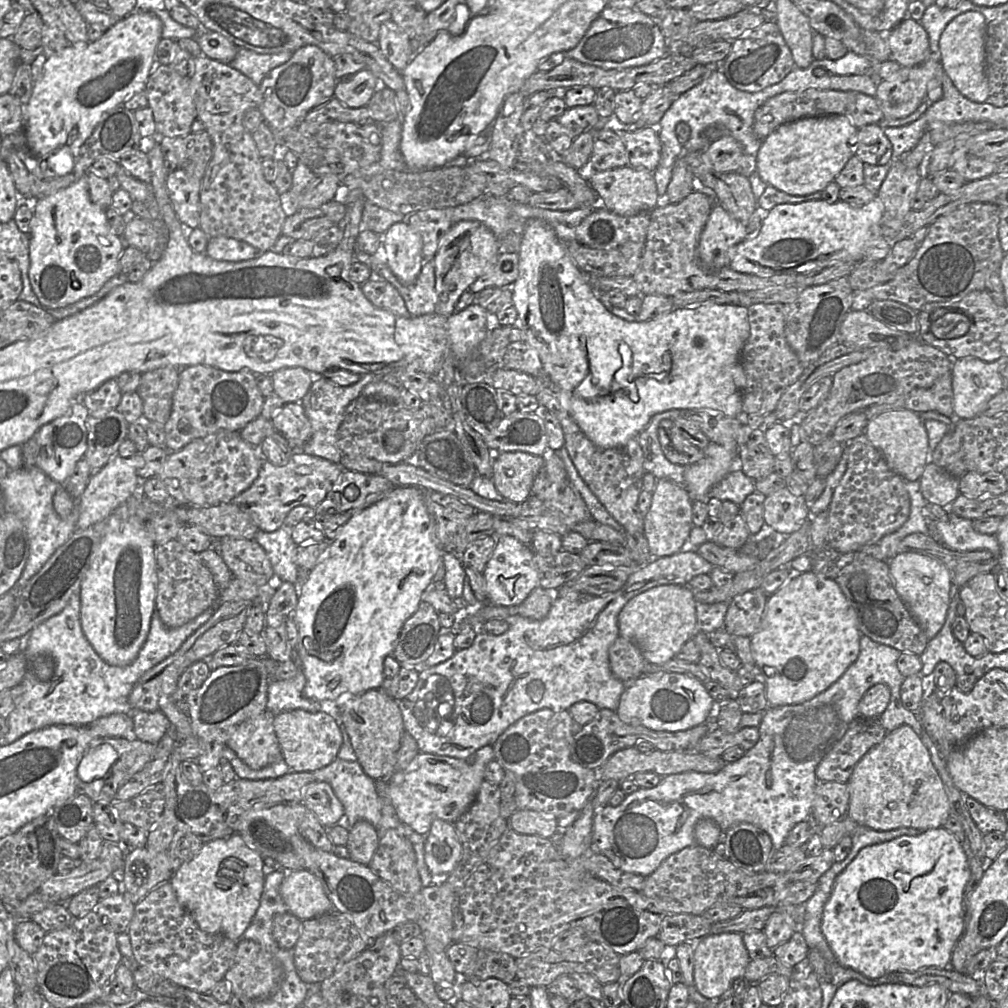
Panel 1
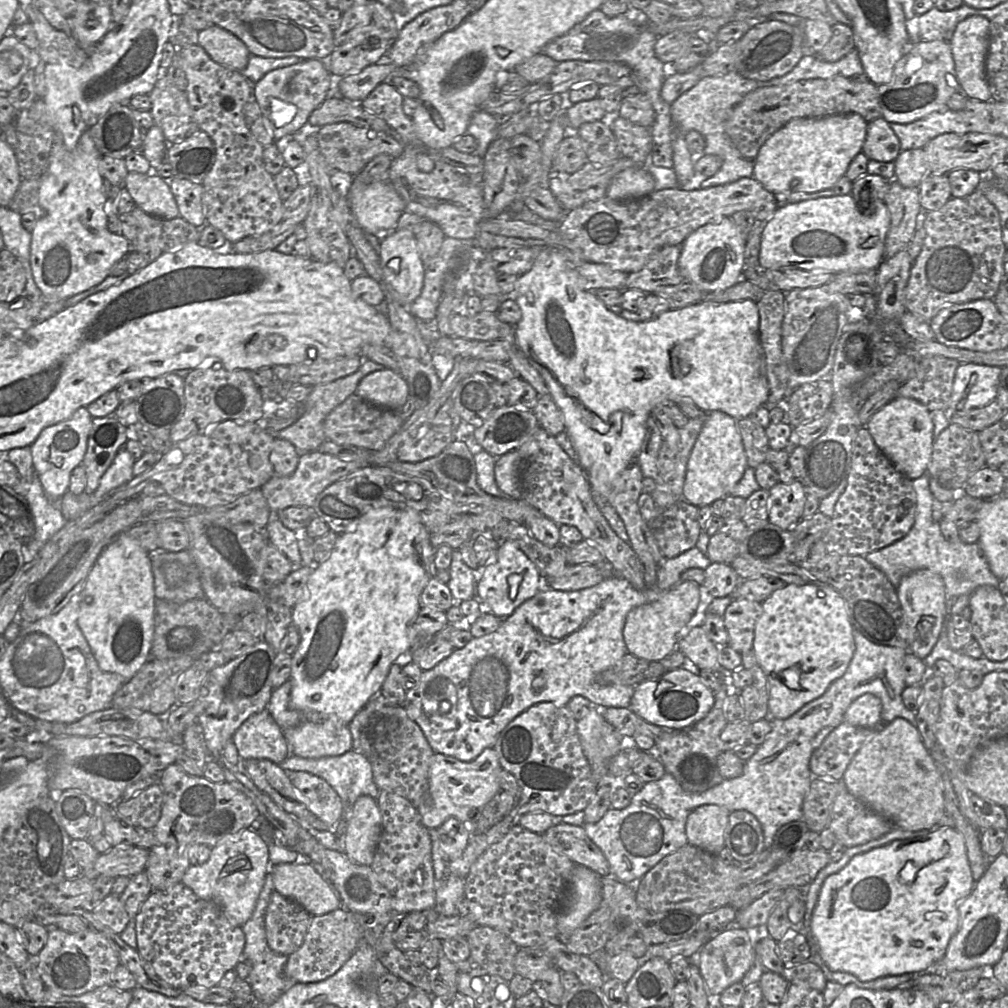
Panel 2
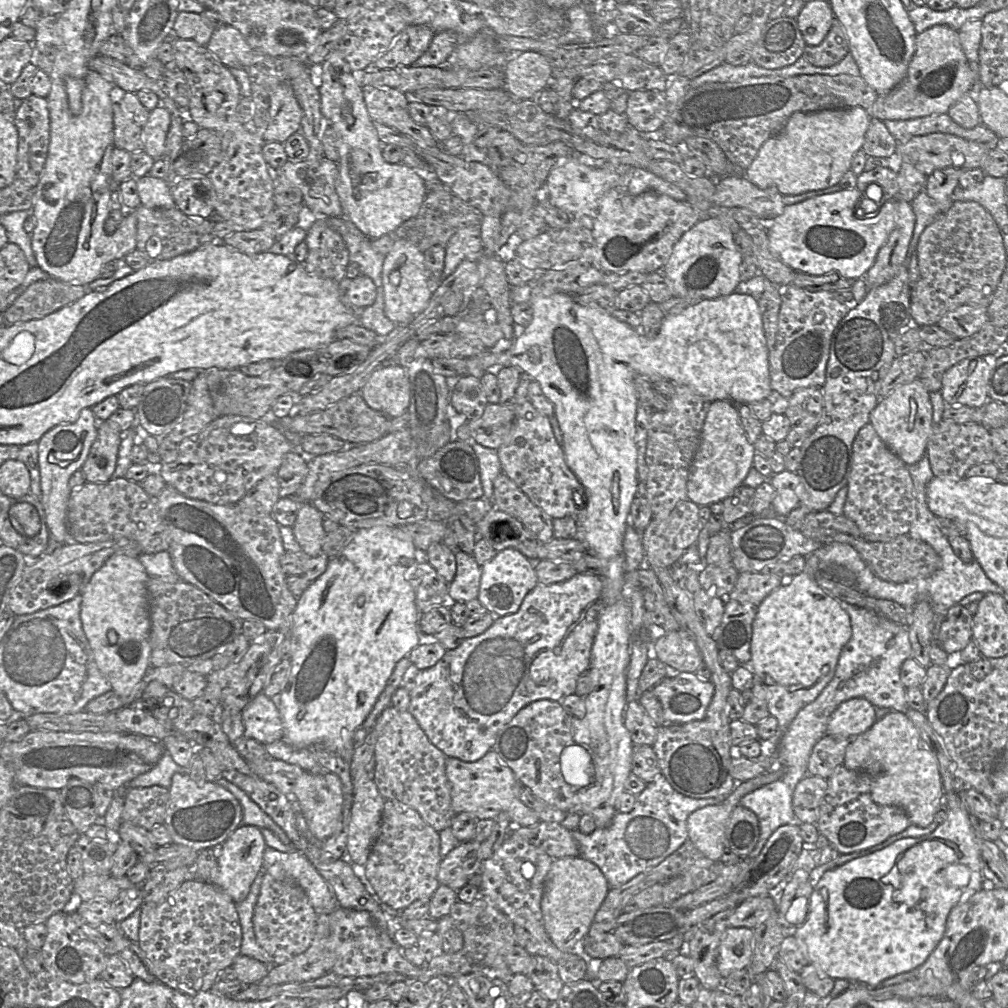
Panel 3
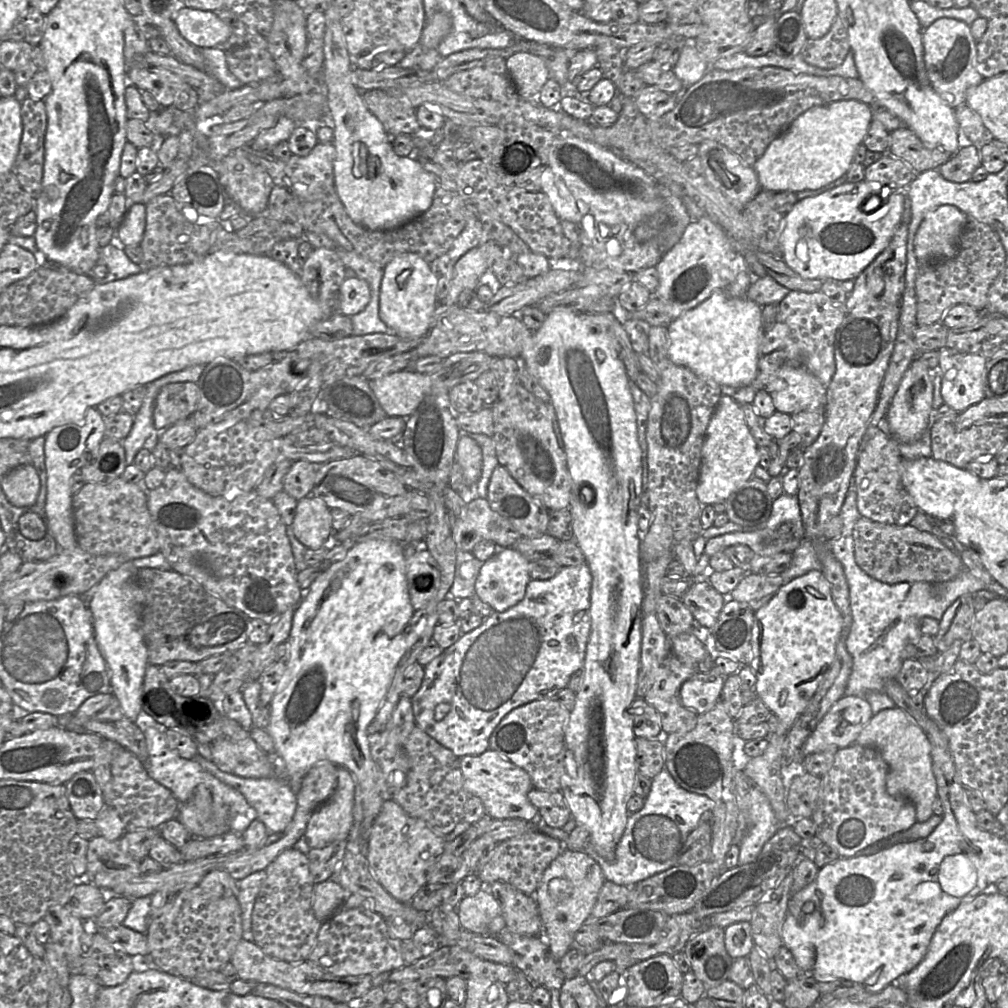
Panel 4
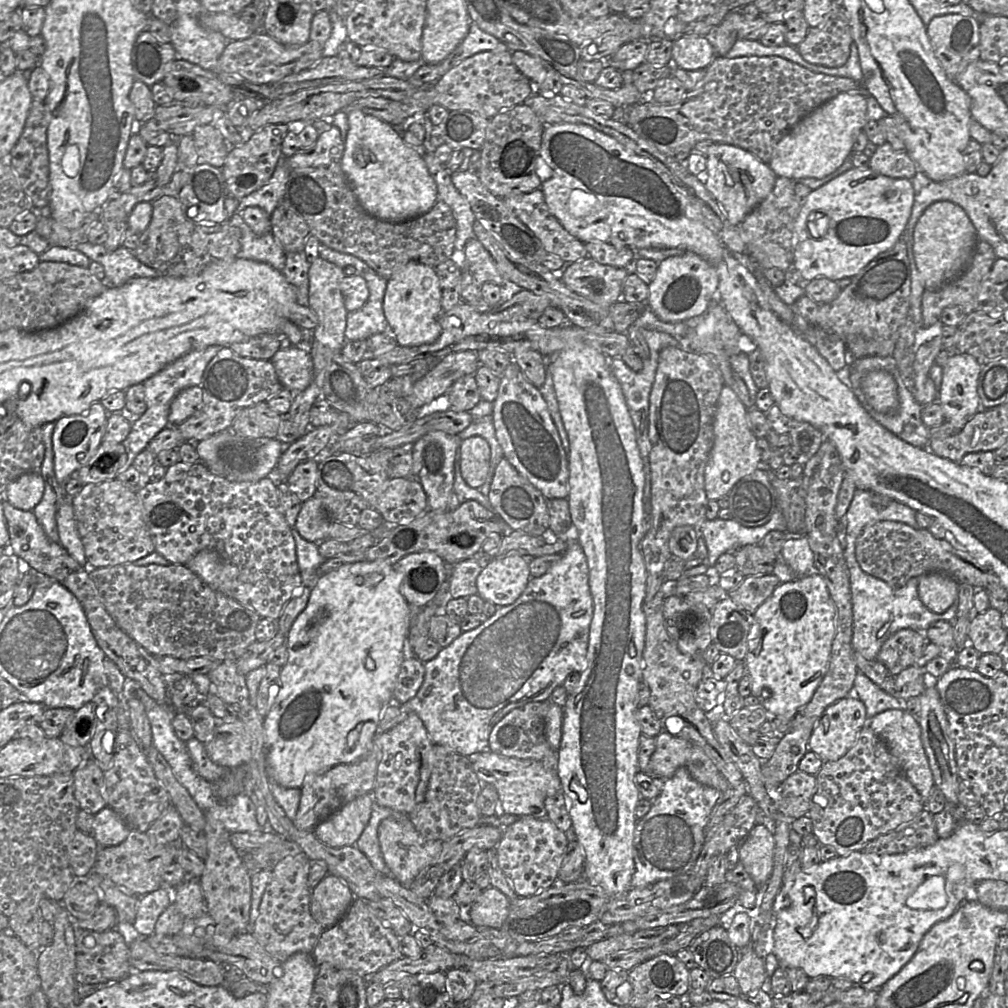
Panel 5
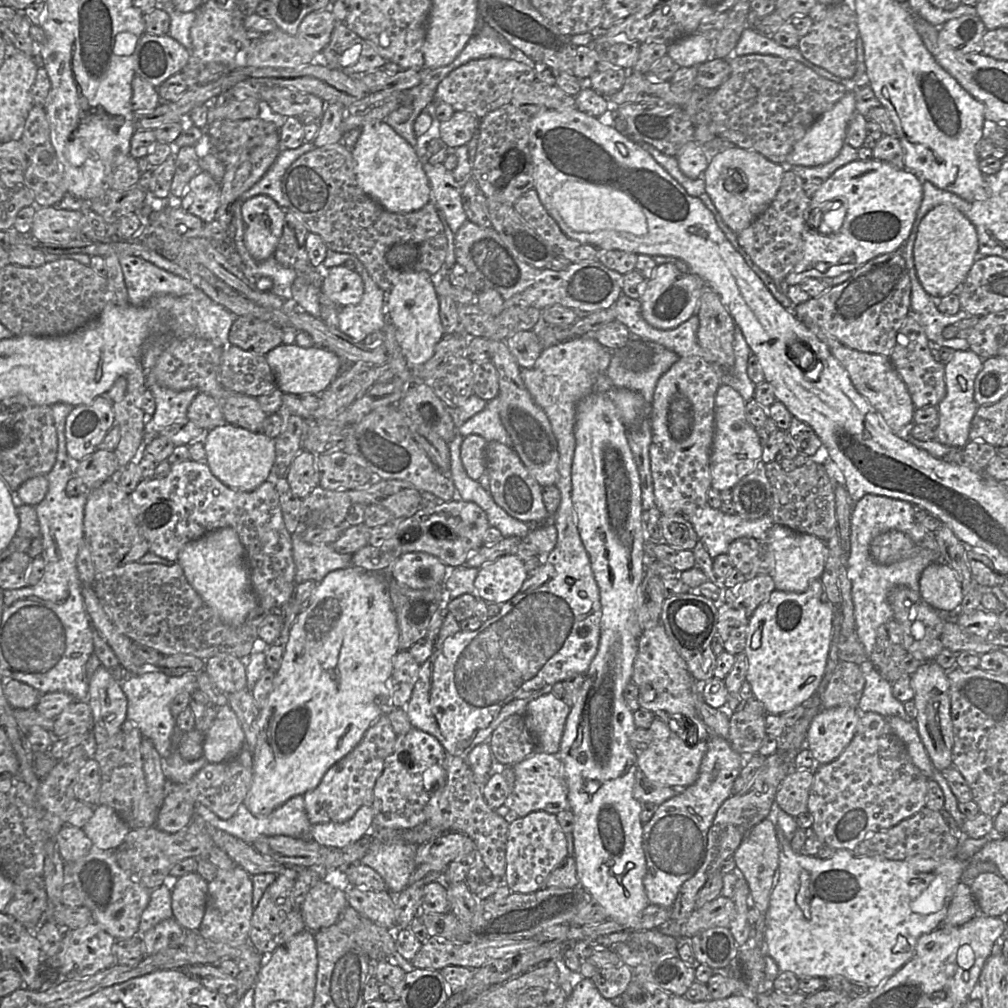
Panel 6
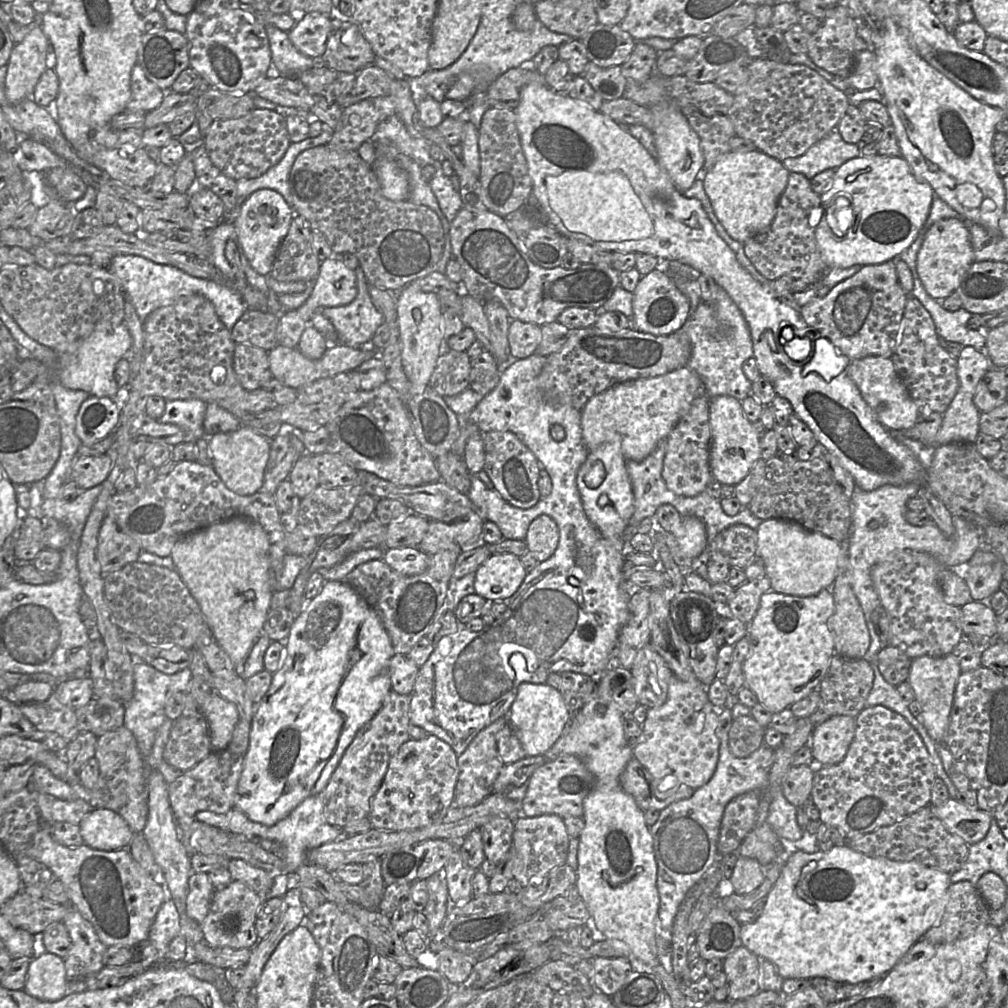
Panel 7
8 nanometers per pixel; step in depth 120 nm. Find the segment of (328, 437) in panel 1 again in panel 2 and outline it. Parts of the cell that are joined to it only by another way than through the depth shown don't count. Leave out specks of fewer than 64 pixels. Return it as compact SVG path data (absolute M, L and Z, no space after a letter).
M364 359L360 368L355 373L330 383L313 386L307 399L303 402L302 415L300 418L285 429L278 432L271 432L272 435L274 438L281 438L291 442L297 448L299 456L307 452L318 450L322 442L326 440L324 421L328 414L351 394L356 393L360 381L366 375L383 369L385 369L383 365L372 360Z

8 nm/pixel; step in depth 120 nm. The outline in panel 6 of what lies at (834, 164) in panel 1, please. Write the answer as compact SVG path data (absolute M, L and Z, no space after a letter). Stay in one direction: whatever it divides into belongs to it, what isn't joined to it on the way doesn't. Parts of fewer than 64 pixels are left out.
M848 91L795 143L783 164L811 167L833 160L845 143L847 126L855 111L854 92Z

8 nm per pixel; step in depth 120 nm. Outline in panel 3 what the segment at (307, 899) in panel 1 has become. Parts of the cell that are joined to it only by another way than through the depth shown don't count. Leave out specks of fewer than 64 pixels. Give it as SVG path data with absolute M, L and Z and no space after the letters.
M266 847L263 871L275 879L296 881L306 892L317 914L330 914L338 907L328 883L311 862L298 851L285 853Z

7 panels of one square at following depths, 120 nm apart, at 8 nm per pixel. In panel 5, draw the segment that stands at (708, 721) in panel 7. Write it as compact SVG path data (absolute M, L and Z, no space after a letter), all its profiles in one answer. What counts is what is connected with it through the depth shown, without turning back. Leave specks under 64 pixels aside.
M662 728L655 740L656 748L649 761L649 773L651 776L666 780L671 778L678 768L684 767L692 744L663 731Z

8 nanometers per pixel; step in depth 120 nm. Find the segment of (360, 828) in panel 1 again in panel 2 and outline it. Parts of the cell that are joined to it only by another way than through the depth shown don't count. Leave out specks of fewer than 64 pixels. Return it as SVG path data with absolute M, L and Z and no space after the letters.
M360 796L348 812L343 832L343 852L359 865L371 866L382 832L382 817L377 800Z

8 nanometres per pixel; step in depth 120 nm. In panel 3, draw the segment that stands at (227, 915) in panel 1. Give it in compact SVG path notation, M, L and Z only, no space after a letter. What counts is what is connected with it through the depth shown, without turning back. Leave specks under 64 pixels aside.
M241 825L217 850L217 876L210 882L226 892L238 904L243 901L257 874L264 869L266 843L261 830L256 826Z

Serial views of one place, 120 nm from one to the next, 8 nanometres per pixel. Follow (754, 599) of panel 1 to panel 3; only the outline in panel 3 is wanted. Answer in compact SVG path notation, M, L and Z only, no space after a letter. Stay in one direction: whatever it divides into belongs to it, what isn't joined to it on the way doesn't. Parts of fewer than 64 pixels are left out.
M730 600L724 608L720 625L712 635L719 650L733 655L740 664L751 659L752 623L757 607Z

